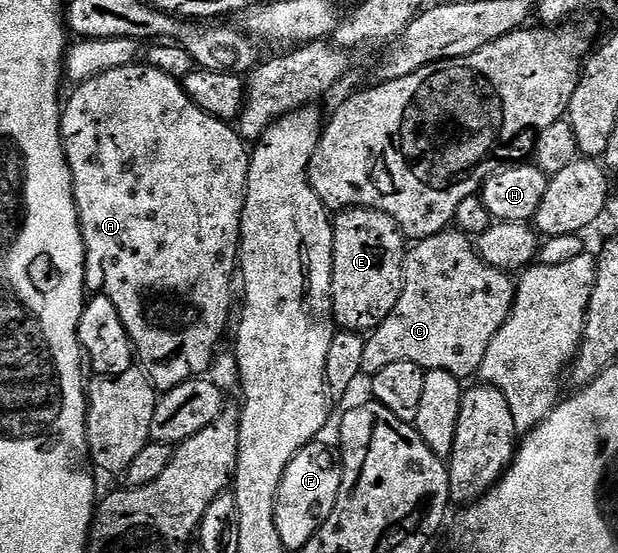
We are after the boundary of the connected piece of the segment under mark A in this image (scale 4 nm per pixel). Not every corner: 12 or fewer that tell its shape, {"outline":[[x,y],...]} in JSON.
{"outline":[[180,80],[61,107],[87,254],[162,393],[231,315],[251,151]]}

